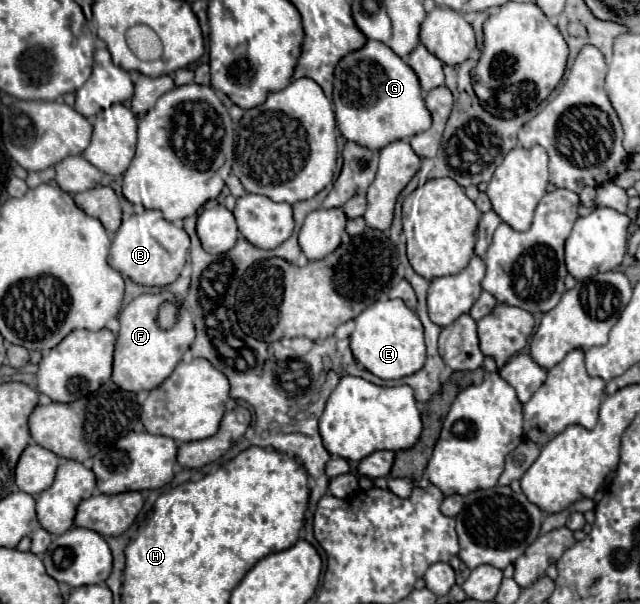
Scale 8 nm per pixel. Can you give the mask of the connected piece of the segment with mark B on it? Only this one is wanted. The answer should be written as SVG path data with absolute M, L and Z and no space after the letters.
M144 211L122 221L120 229L114 235L108 261L112 269L118 269L118 273L122 273L138 285L166 287L178 279L180 271L186 265L188 251L190 237L184 229L166 221L158 211Z

